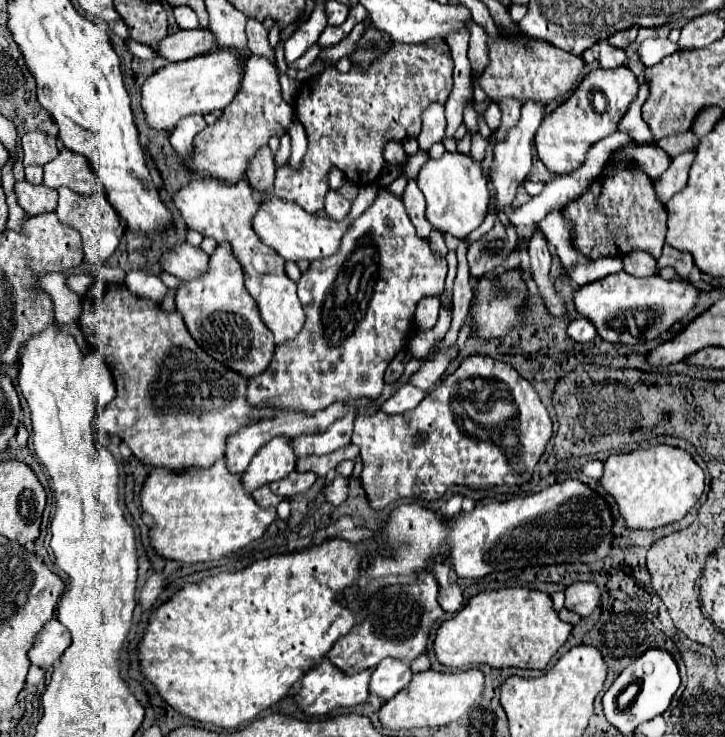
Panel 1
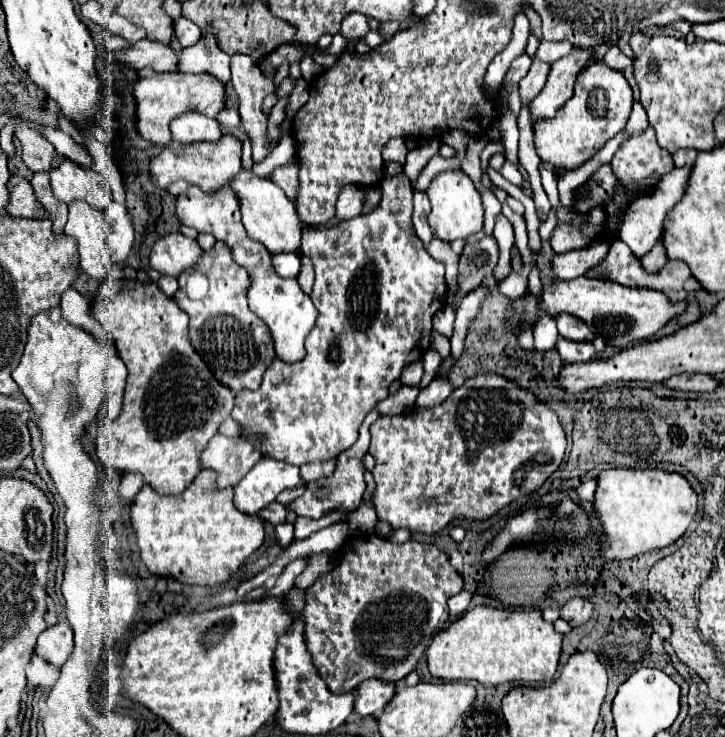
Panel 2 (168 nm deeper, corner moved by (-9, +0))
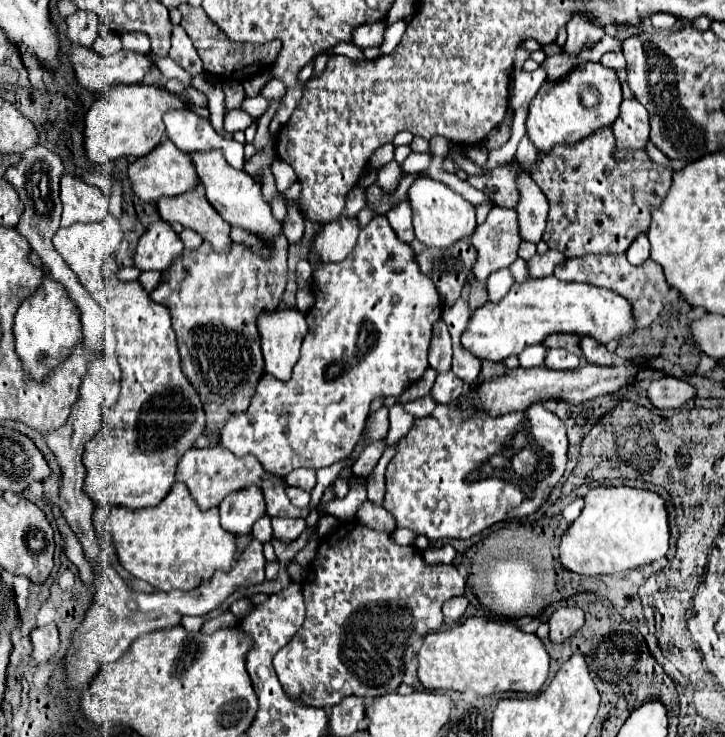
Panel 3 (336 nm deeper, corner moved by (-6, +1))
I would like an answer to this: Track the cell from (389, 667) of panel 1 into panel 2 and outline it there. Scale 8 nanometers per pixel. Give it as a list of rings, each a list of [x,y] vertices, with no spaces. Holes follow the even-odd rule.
[[[375,678],[361,682],[355,700],[355,712],[361,716],[381,716],[385,706],[395,696],[395,690],[397,682],[377,682]]]

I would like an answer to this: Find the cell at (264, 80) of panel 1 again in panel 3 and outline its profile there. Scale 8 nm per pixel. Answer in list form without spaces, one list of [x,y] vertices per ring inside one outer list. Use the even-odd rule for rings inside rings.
[[[170,139],[162,141],[154,151],[148,155],[136,159],[128,165],[128,179],[132,183],[132,191],[142,201],[156,201],[160,197],[174,197],[180,193],[186,193],[196,187],[198,175],[194,173],[194,165],[190,163],[188,155],[180,151]]]

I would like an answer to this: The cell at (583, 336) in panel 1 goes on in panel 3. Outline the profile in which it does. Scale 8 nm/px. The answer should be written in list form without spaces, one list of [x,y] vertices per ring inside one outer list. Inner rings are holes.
[[[548,349],[546,351],[546,361],[544,367],[546,369],[554,369],[554,371],[572,371],[580,365],[580,359],[574,357],[572,353],[564,351],[564,349]]]

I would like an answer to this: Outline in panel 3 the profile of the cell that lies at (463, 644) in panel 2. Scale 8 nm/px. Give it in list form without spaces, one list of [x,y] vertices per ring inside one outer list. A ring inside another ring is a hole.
[[[468,617],[460,625],[430,633],[416,653],[418,679],[428,691],[474,691],[478,697],[494,693],[540,693],[550,655],[534,633],[522,633],[510,623]]]

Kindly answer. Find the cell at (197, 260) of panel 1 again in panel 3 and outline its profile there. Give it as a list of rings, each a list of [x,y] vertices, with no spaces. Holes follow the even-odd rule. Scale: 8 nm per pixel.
[[[156,221],[138,239],[134,249],[134,267],[140,271],[164,271],[182,249],[184,245],[174,229],[164,221]]]

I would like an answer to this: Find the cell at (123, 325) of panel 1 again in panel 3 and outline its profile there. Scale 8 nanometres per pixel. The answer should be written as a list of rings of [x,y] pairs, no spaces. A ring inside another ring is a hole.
[[[117,278],[111,280],[104,279],[104,290],[107,292],[108,297],[106,301],[100,305],[96,303],[104,313],[106,313],[106,335],[104,335],[104,343],[102,343],[102,349],[94,349],[94,345],[88,345],[86,337],[84,341],[86,346],[92,353],[94,353],[94,359],[102,357],[104,363],[107,365],[107,356],[116,356],[118,359],[118,365],[122,369],[122,377],[120,377],[120,395],[118,395],[118,401],[104,413],[104,419],[102,419],[102,427],[98,429],[98,433],[94,435],[92,441],[88,441],[84,445],[84,453],[82,453],[82,465],[86,467],[86,479],[84,479],[84,493],[96,503],[96,505],[104,505],[104,507],[128,507],[128,509],[146,509],[146,507],[156,507],[160,505],[160,501],[168,495],[172,483],[174,483],[174,473],[176,473],[176,463],[178,459],[192,447],[194,439],[204,431],[204,409],[202,409],[202,403],[200,403],[200,397],[198,393],[194,391],[194,387],[190,385],[190,381],[184,377],[182,369],[180,369],[180,355],[178,355],[178,347],[176,347],[176,335],[174,335],[174,329],[172,329],[172,319],[170,319],[170,311],[164,307],[164,305],[158,305],[150,299],[150,295],[144,291],[144,287],[138,283],[138,281],[120,281]]]

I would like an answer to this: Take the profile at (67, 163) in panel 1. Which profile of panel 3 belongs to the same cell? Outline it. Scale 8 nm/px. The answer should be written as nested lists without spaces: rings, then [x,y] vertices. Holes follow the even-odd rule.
[[[70,175],[62,177],[60,187],[60,199],[64,207],[60,227],[70,227],[74,223],[98,223],[106,219],[110,199],[100,193],[98,187]]]

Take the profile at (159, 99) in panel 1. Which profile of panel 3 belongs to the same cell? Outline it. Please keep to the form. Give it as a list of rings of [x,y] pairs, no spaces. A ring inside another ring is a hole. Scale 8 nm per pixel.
[[[118,85],[112,87],[102,99],[98,99],[90,111],[84,117],[84,149],[86,157],[92,163],[106,163],[106,161],[116,161],[120,157],[144,157],[150,153],[162,139],[162,115],[168,109],[184,109],[186,105],[172,93],[158,89],[154,85]]]

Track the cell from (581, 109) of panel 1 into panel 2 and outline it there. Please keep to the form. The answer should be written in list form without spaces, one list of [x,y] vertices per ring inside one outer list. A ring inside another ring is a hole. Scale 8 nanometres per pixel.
[[[603,62],[591,64],[577,76],[575,94],[569,98],[569,102],[565,102],[565,106],[561,106],[551,120],[541,120],[535,124],[535,146],[539,158],[555,168],[579,168],[581,164],[591,160],[593,154],[605,146],[607,140],[611,140],[619,130],[625,128],[631,106],[633,90],[623,72],[611,70]],[[599,90],[603,92],[601,102],[597,98]]]

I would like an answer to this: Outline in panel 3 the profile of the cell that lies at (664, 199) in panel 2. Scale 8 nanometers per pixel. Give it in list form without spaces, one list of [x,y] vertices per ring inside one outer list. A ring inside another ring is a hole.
[[[642,233],[632,245],[630,249],[626,251],[626,257],[632,265],[642,265],[650,255],[650,243],[648,243],[648,237]]]

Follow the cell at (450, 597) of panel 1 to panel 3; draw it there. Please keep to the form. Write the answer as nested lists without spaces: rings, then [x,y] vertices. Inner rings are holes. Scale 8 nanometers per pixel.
[[[462,595],[462,597],[454,597],[454,599],[446,601],[446,603],[442,605],[442,613],[444,613],[446,621],[458,623],[458,621],[464,617],[466,607],[468,607],[468,599]]]

